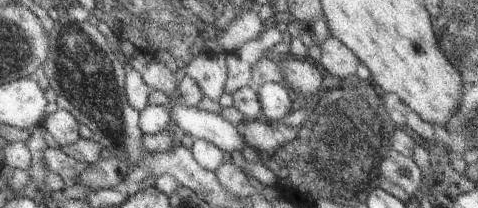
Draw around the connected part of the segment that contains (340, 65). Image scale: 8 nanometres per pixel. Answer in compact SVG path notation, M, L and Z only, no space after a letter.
M329 37L325 42L319 43L322 56L319 63L325 67L333 76L345 78L356 74L360 65L357 56L347 46L344 46L334 37Z

